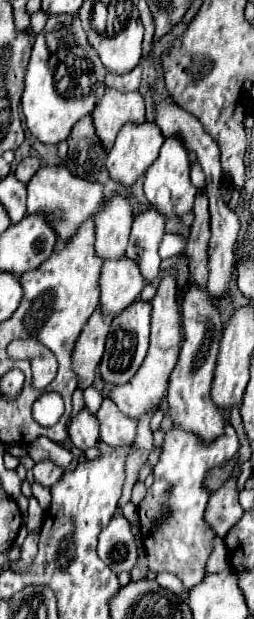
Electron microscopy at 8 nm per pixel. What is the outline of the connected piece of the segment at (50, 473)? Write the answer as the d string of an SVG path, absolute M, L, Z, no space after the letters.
M41 460L33 466L33 476L39 484L51 488L63 476L63 470L57 464L53 464L51 460Z

